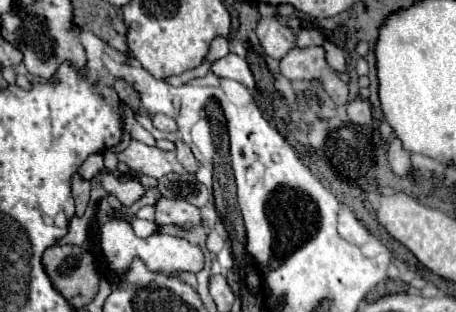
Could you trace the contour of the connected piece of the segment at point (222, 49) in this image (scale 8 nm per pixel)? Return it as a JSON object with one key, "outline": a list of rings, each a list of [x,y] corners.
{"outline":[[[218,37],[218,39],[214,39],[212,41],[212,45],[210,45],[210,51],[208,51],[208,61],[210,63],[214,63],[216,59],[220,59],[220,57],[224,57],[228,53],[228,39],[224,39],[224,37]]]}

